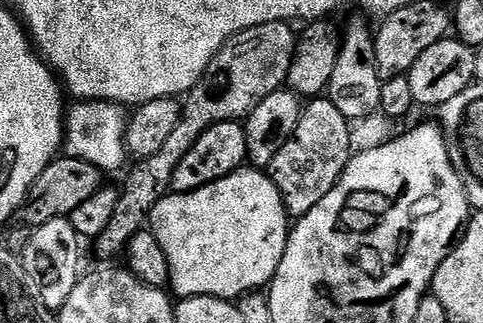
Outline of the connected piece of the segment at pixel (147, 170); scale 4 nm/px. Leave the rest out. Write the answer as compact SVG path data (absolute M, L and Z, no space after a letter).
M287 21L275 23L259 23L259 27L245 29L237 33L211 59L207 71L195 83L195 87L184 94L181 105L181 118L173 134L163 143L162 149L155 151L151 159L136 162L128 170L129 178L125 181L125 189L120 190L121 198L115 207L115 215L111 223L95 239L97 253L102 262L109 263L116 253L124 254L129 248L131 239L139 230L149 225L149 216L155 203L161 197L169 196L173 188L173 172L175 167L195 147L195 143L211 127L228 121L244 122L246 117L271 95L271 91L286 88L291 63L297 50L298 30Z

